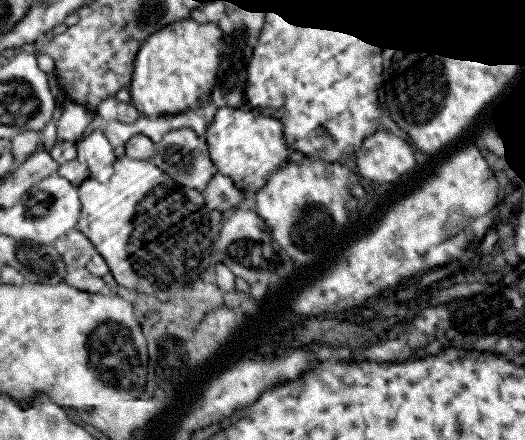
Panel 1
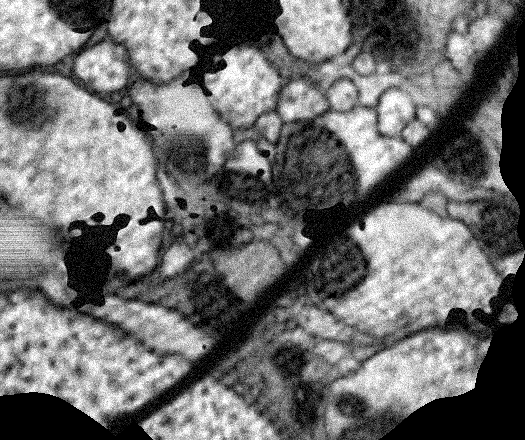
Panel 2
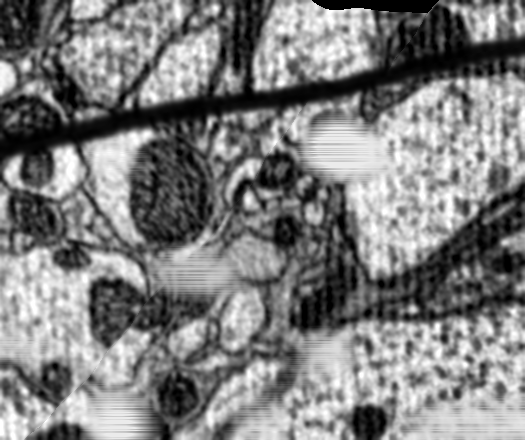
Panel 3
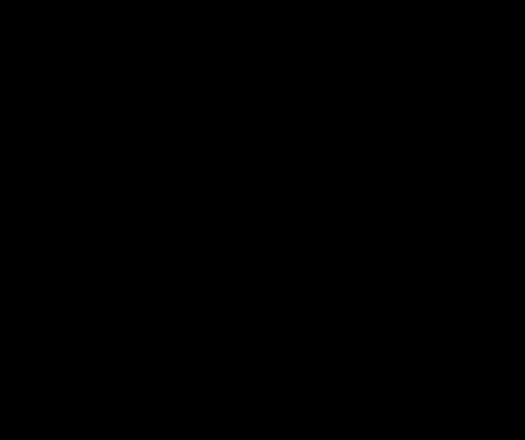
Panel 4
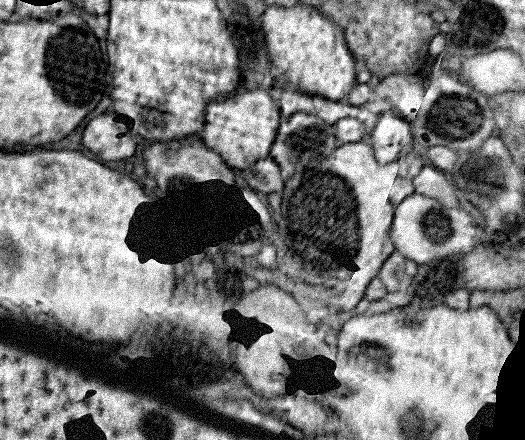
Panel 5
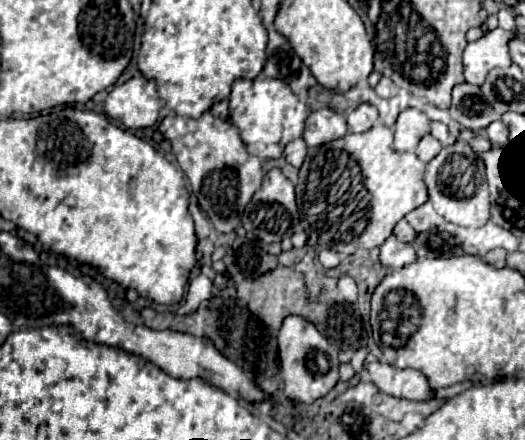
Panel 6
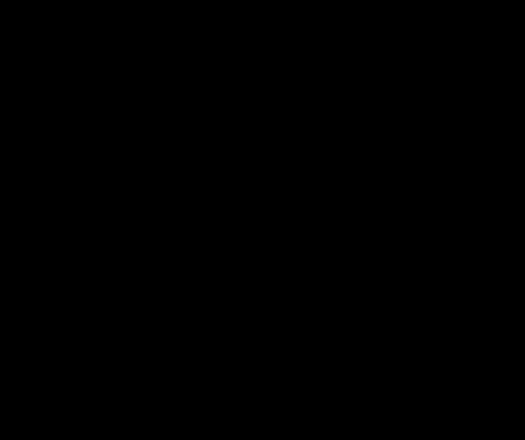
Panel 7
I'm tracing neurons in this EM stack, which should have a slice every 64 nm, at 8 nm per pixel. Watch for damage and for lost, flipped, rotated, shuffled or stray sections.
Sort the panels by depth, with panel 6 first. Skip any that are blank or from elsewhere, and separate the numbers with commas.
6, 2, 1, 5, 3

